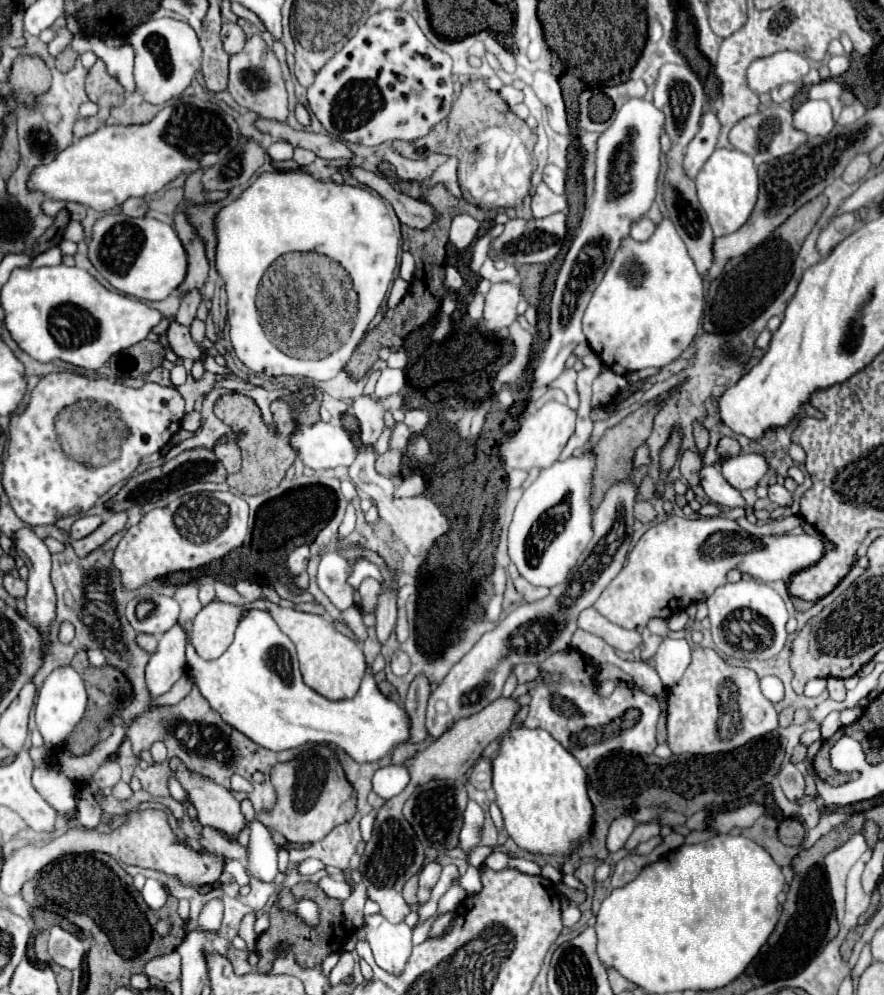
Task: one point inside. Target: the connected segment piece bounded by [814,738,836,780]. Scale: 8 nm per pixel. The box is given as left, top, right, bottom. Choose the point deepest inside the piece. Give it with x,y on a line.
822,766

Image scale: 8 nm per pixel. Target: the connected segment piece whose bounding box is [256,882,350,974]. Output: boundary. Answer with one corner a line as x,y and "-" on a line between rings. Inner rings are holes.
300,882
292,888
294,894
300,894
302,898
312,898
318,906
320,906
320,924
316,928
304,926
300,920
296,918
270,918
270,928
258,936
256,940
256,952
260,956
258,960
258,972
270,972
272,962
282,954
280,948
288,948
288,952
292,952
298,960
300,966
304,968
312,968
316,964
322,964
326,956
330,956
330,952
338,952
342,950
346,938
350,936
350,930
346,930
344,926
344,914
342,914
342,902
336,898
328,898
318,884
314,882

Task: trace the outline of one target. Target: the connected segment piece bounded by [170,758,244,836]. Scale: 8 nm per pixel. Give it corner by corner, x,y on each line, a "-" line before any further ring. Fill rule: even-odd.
178,758
170,760
172,776
184,786
190,802
198,810
198,820
202,826
212,826
226,832
228,836
238,836
244,826
244,816
240,812
238,800
230,790
212,782
206,776
190,772

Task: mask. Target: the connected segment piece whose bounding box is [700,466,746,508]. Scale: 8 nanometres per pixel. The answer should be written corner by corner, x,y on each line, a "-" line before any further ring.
704,466
700,478
702,478
702,488
704,488
706,496
714,504
726,506
726,508
744,508
746,506
742,494
724,480
718,466

